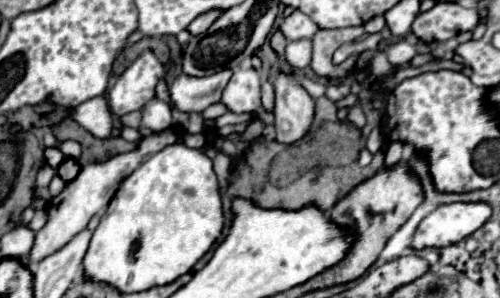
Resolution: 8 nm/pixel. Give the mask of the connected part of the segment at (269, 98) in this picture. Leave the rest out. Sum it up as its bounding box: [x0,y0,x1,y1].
[262,80,274,112]

